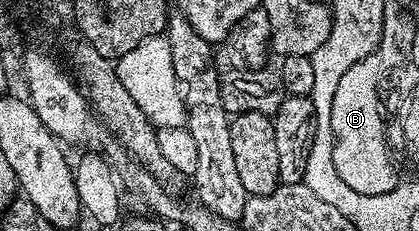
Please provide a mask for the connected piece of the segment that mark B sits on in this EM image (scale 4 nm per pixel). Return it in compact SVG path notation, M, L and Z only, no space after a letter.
M377 52L372 53L367 61L358 60L351 65L339 79L331 105L335 173L345 185L351 185L356 195L365 197L382 195L399 179L399 175L393 172L392 165L381 160L394 154L387 134L387 123L379 107L381 64L382 58Z

